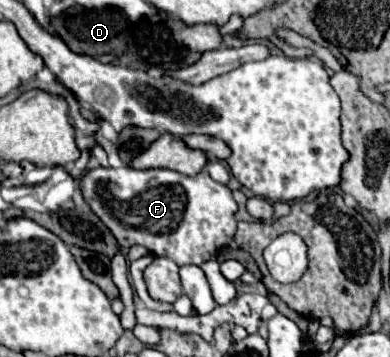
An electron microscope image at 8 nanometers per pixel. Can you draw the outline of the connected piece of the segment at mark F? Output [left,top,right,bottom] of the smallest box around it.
[79,166,237,266]

